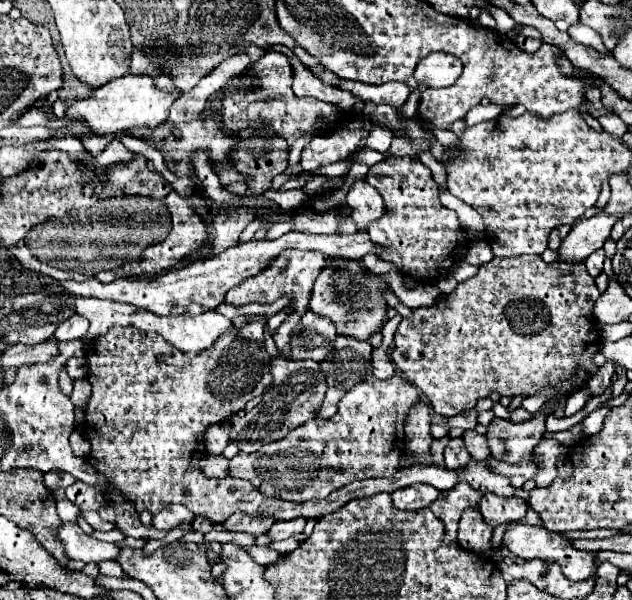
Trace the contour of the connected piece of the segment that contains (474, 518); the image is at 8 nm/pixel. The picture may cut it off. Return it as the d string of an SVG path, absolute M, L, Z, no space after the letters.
M476 508L464 510L464 516L460 518L460 526L458 526L458 544L464 550L488 554L490 536L492 536L492 528L488 528L488 524L482 520L480 510Z

